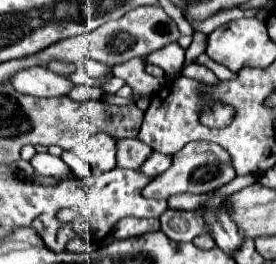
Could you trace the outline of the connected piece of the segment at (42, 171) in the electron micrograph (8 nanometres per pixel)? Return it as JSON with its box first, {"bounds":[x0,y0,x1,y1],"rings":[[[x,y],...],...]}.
{"bounds":[30,153,70,177],"rings":[[[36,153],[30,165],[36,169],[38,175],[44,175],[44,177],[66,177],[70,173],[66,163],[60,157],[54,157],[50,153]]]}

